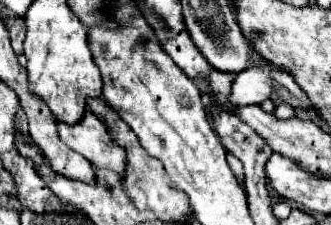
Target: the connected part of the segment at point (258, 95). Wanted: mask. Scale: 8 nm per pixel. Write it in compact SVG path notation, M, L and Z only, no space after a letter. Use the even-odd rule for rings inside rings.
M248 68L236 76L232 94L230 94L230 108L224 110L238 110L250 104L262 104L272 92L272 76L266 68Z

